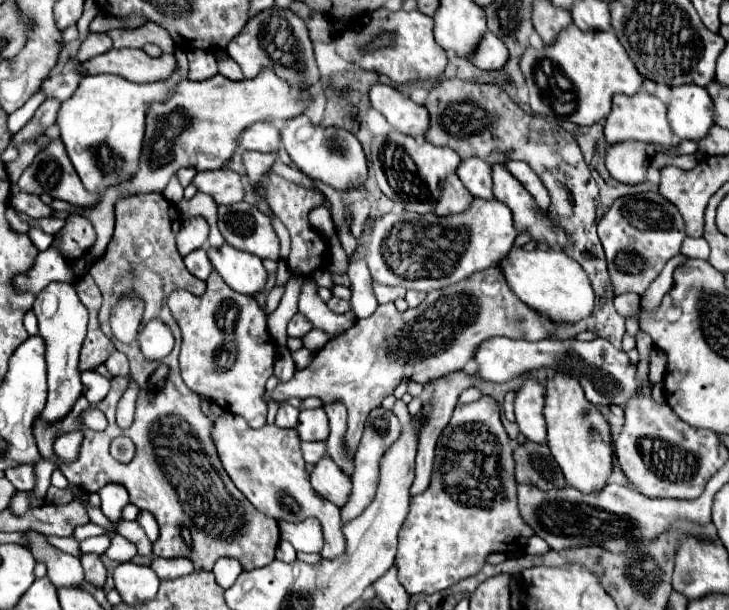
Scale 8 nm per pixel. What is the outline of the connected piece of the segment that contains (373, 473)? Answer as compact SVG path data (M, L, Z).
M373 409L365 421L365 431L363 431L363 437L359 441L359 447L353 455L353 463L355 463L355 473L353 473L353 491L351 491L351 499L349 503L341 509L341 519L343 523L349 523L351 519L355 519L369 503L371 503L371 497L375 493L375 487L377 487L377 481L379 481L379 461L383 457L383 453L393 445L393 441L399 437L401 433L401 423L399 419L387 411L387 409Z

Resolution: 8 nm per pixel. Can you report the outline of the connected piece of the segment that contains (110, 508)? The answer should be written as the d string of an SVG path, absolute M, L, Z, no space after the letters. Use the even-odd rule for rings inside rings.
M105 485L99 491L99 495L101 495L101 511L111 523L111 533L117 535L117 525L123 519L121 511L129 503L127 489L123 489L123 485Z

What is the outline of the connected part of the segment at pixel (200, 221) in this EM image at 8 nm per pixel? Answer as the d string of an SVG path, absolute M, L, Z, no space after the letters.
M193 217L193 219L183 221L181 231L177 233L179 255L185 257L187 253L191 253L195 249L201 249L207 241L207 235L209 235L209 225L203 217Z

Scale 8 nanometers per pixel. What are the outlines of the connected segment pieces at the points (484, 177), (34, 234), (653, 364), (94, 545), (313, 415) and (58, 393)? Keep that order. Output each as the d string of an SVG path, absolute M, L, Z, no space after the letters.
M469 157L467 161L461 161L457 175L473 197L493 199L491 167L485 161L479 161L479 157Z
M31 227L27 235L31 237L31 241L33 241L33 245L37 247L37 251L45 251L45 249L53 243L53 235L45 233L45 231L39 229L39 227Z
M653 347L651 351L651 357L649 357L649 381L652 385L661 383L663 381L663 375L667 373L667 357L661 349Z
M101 535L101 537L89 537L87 545L81 545L79 551L83 553L105 553L111 545L111 537L109 535Z
M323 407L301 411L295 429L303 441L325 441L329 435L329 421Z
M51 283L37 297L33 305L35 317L39 321L39 335L45 341L45 361L47 361L47 381L49 381L49 397L47 405L41 411L43 421L59 421L65 417L75 401L83 393L83 385L79 379L79 351L87 331L87 309L79 301L71 283Z

